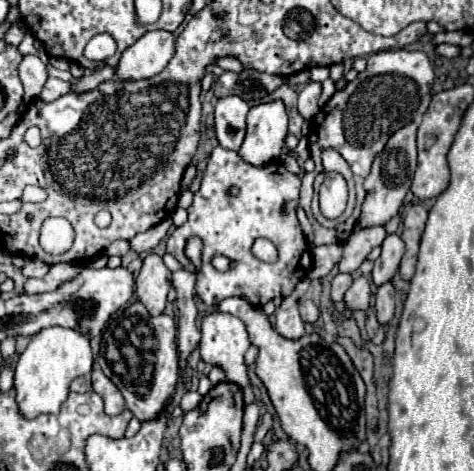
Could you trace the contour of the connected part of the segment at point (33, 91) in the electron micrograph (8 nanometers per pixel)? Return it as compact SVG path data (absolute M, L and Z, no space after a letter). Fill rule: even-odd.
M24 56L20 64L20 80L24 84L24 100L32 102L40 98L40 92L48 80L46 64L38 56Z

